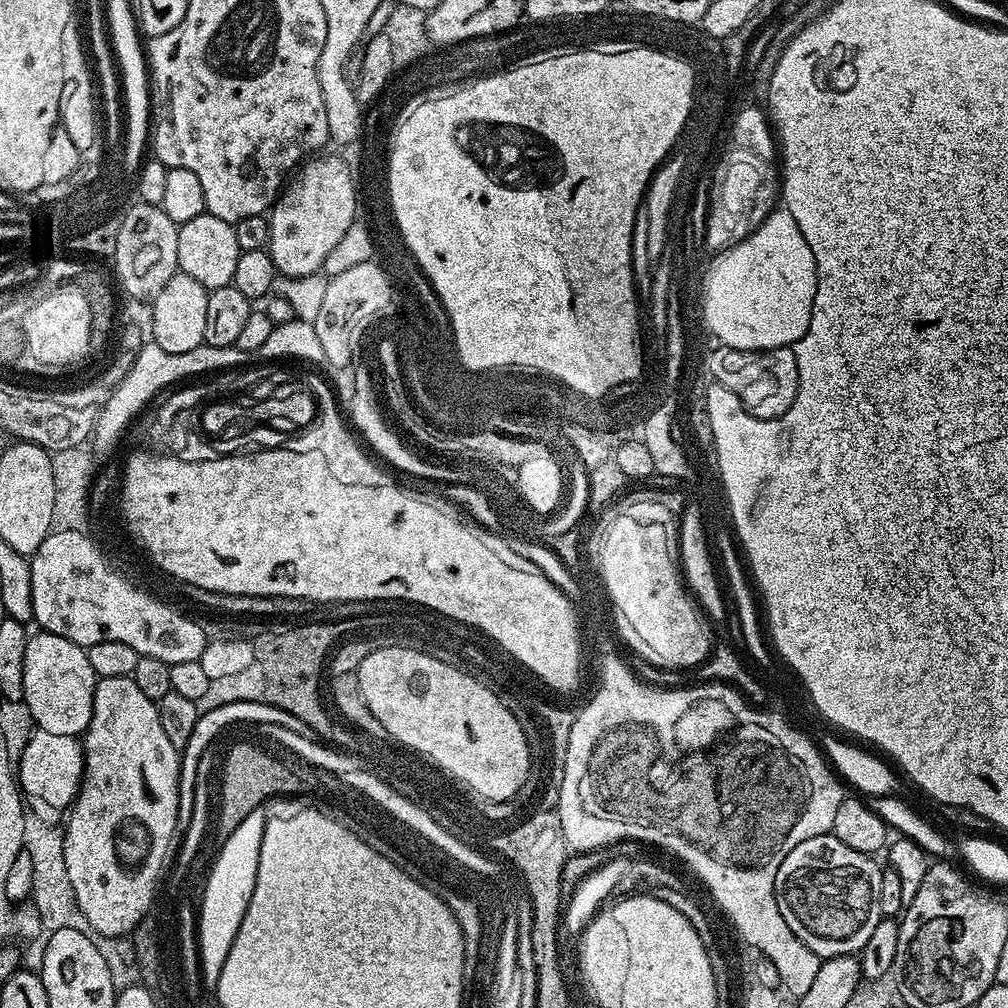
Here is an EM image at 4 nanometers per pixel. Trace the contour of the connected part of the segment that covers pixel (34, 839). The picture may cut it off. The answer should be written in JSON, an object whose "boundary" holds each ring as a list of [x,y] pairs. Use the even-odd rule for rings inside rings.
{"boundary":[[[25,815],[23,851],[30,854],[30,862],[34,865],[30,904],[36,907],[36,916],[45,933],[51,934],[63,928],[80,928],[80,907],[74,898],[74,886],[70,886],[70,874],[66,874],[63,831],[34,815]]]}

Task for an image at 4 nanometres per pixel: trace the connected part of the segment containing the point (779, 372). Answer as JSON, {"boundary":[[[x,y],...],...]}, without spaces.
{"boundary":[[[716,346],[708,356],[708,372],[715,383],[738,398],[744,411],[759,420],[777,420],[790,410],[798,394],[798,362],[792,348],[738,350]]]}

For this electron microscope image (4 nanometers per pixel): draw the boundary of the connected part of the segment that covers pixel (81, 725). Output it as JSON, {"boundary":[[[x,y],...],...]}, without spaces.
{"boundary":[[[43,630],[29,635],[22,670],[23,702],[30,710],[33,725],[37,729],[75,737],[84,733],[90,726],[94,710],[97,679],[94,666],[90,666],[88,653],[80,645]]]}

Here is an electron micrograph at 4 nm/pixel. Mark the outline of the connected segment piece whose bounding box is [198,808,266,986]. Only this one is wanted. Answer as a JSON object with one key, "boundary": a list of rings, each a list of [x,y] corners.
{"boundary":[[[255,808],[242,818],[233,832],[227,833],[224,845],[220,848],[220,853],[216,856],[216,861],[212,864],[212,873],[208,876],[208,885],[204,888],[204,901],[198,905],[198,963],[202,969],[202,980],[205,985],[215,986],[220,981],[220,971],[226,962],[226,954],[230,954],[230,946],[238,934],[238,926],[246,914],[246,906],[252,897],[254,882],[258,874],[258,858],[260,857],[260,847],[264,837],[264,823],[266,814],[264,808]]]}

